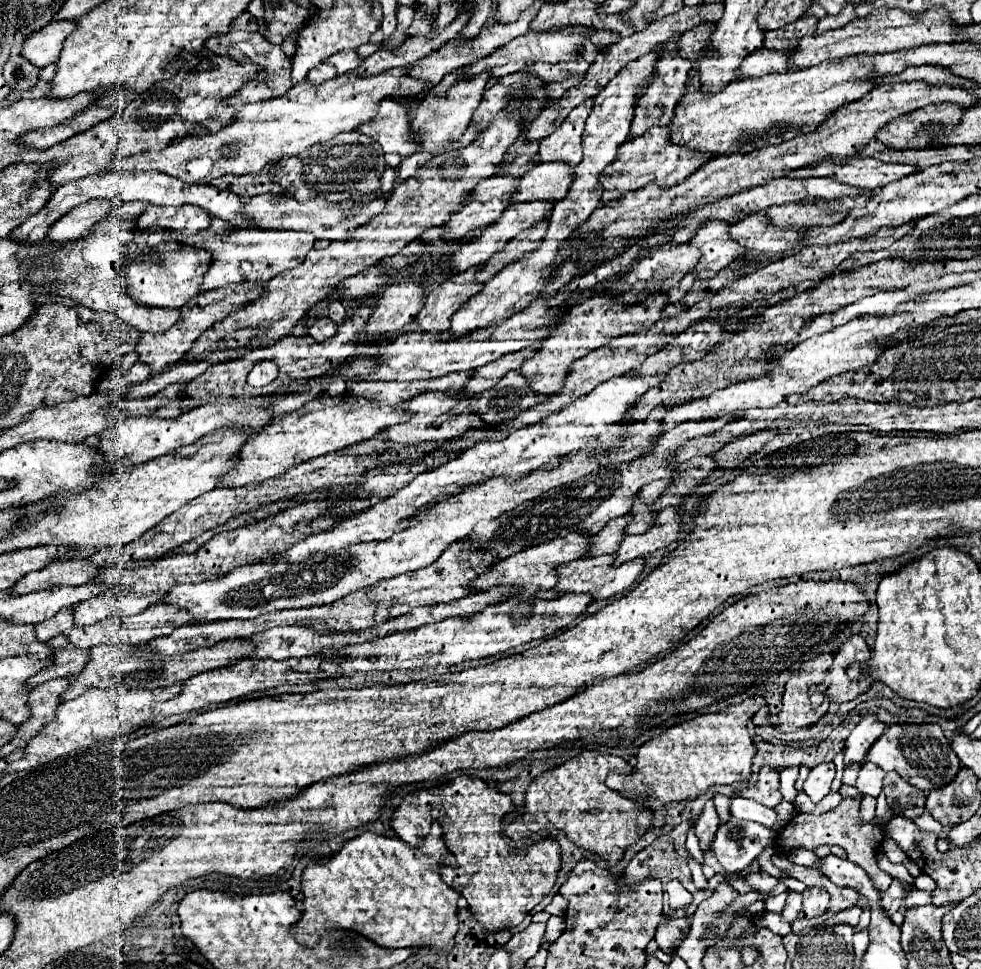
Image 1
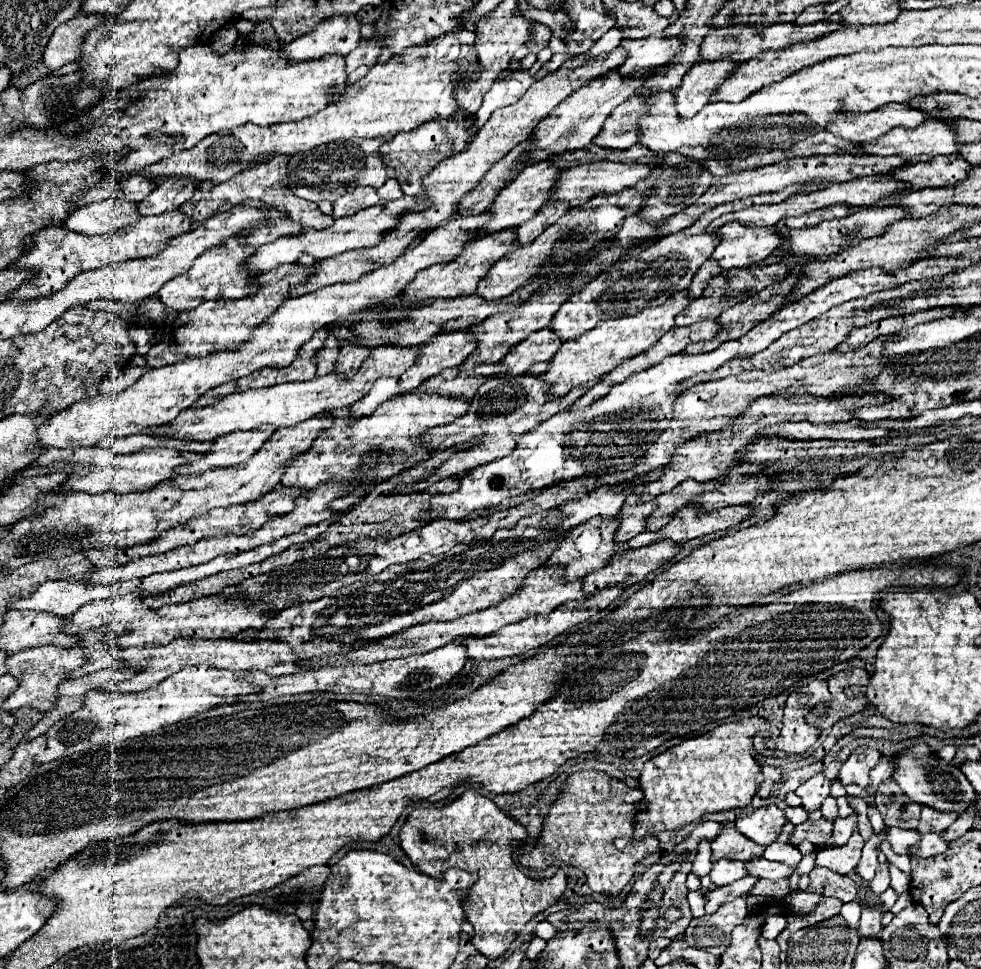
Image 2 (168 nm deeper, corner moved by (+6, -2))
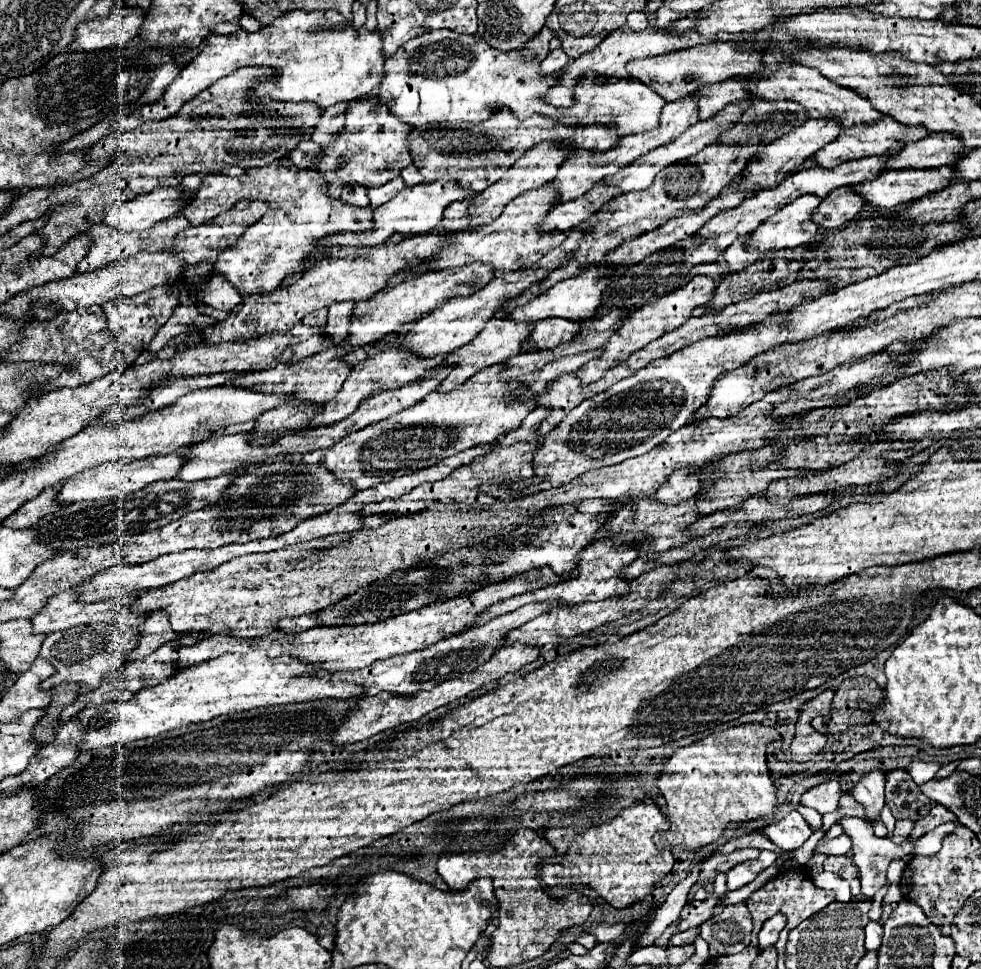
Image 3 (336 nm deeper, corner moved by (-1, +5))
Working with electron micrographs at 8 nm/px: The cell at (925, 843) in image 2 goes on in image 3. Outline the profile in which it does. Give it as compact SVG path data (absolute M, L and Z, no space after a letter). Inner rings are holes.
M842 817L838 821L842 827L844 827L844 833L852 839L854 843L854 865L860 869L860 881L862 881L862 895L872 899L876 891L880 891L888 879L886 879L886 869L888 869L888 863L896 857L904 857L908 853L914 851L914 845L916 845L916 839L906 839L904 843L900 845L894 845L888 837L876 837L874 831L872 831L872 823L868 821L862 821L858 817Z

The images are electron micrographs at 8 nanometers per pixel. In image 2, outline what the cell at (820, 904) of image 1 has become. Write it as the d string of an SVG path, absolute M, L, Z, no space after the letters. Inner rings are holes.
M813 868L811 870L809 892L841 898L841 902L851 902L857 896L857 888L855 888L855 882L851 880L851 876L837 874L829 868Z

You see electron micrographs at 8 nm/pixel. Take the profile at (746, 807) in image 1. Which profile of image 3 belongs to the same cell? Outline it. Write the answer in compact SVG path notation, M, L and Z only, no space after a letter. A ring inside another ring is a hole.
M790 811L784 819L762 827L762 833L772 843L776 843L780 849L794 851L810 837L812 831L810 831L808 823L802 819L802 815L798 811Z

